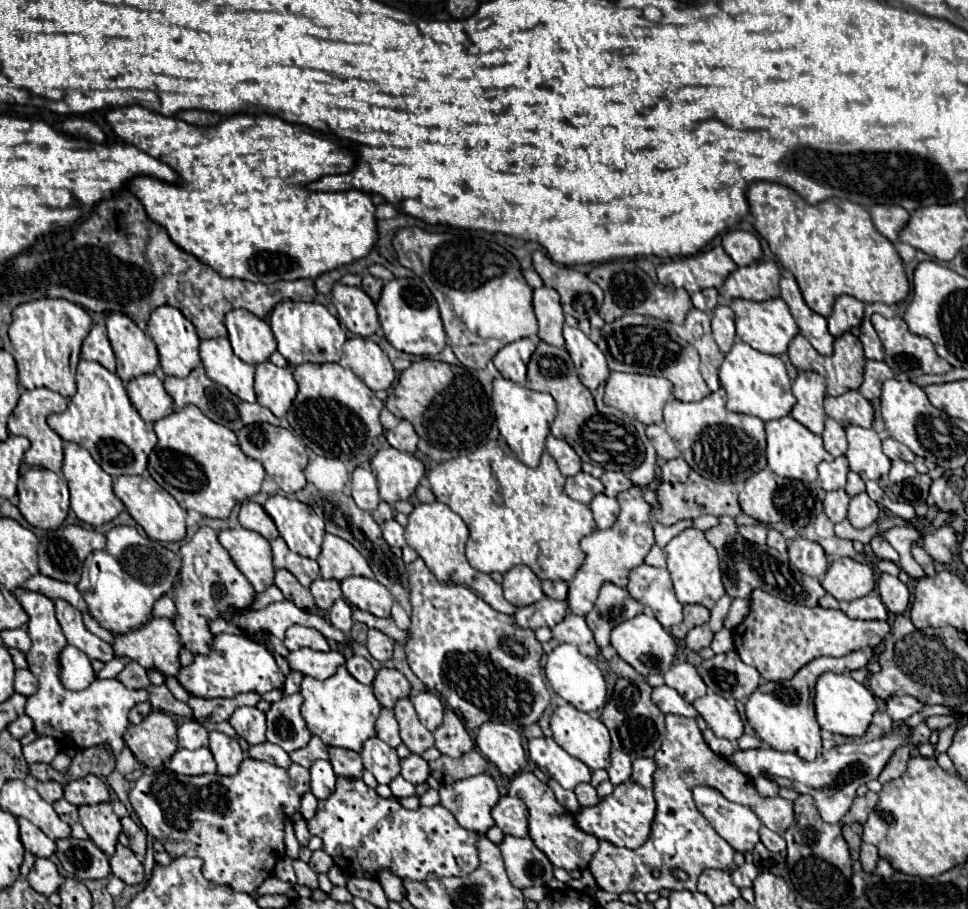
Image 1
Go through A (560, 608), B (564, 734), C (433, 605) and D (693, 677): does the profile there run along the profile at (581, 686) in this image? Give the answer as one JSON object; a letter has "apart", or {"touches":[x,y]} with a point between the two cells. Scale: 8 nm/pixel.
{"A":"apart","B":{"touches":[578,709]},"C":{"touches":[544,678]},"D":"apart"}

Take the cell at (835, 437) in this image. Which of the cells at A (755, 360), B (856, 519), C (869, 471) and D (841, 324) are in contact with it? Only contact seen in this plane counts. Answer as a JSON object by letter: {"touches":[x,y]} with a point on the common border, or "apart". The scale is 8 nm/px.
{"A":"apart","B":"apart","C":{"touches":[847,440]},"D":"apart"}

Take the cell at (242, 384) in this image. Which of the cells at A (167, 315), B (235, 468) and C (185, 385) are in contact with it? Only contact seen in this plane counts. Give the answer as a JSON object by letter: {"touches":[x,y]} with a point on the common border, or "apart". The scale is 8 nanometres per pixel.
{"A":{"touches":[198,352]},"B":"apart","C":{"touches":[225,387]}}

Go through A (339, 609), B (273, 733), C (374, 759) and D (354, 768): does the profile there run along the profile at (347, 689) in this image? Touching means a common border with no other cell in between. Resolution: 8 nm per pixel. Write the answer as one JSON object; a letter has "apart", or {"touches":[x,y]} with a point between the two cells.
{"A":"apart","B":{"touches":[302,714]},"C":{"touches":[365,741]},"D":{"touches":[344,747]}}

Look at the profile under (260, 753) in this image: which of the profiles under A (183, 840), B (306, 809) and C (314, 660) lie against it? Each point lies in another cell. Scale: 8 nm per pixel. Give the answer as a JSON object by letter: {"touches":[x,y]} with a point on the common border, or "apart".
{"A":{"touches":[266,761]},"B":"apart","C":"apart"}

